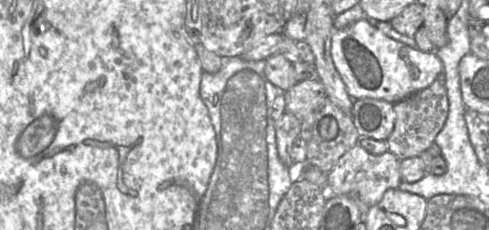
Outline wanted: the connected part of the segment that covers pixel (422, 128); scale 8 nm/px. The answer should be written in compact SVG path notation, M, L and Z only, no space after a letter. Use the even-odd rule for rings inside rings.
M435 80L429 87L393 104L395 126L387 139L388 150L399 160L420 157L435 142L448 117L449 101L445 86Z

